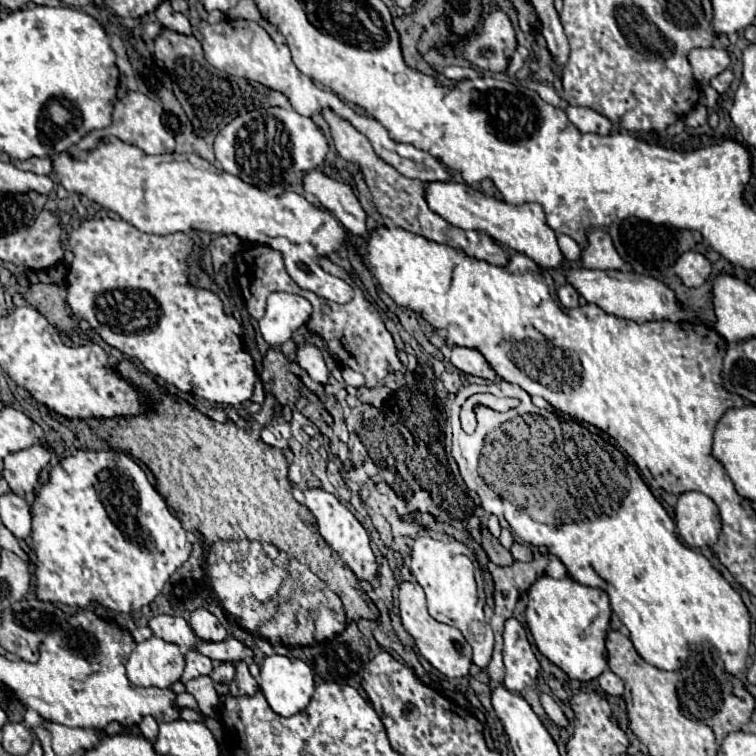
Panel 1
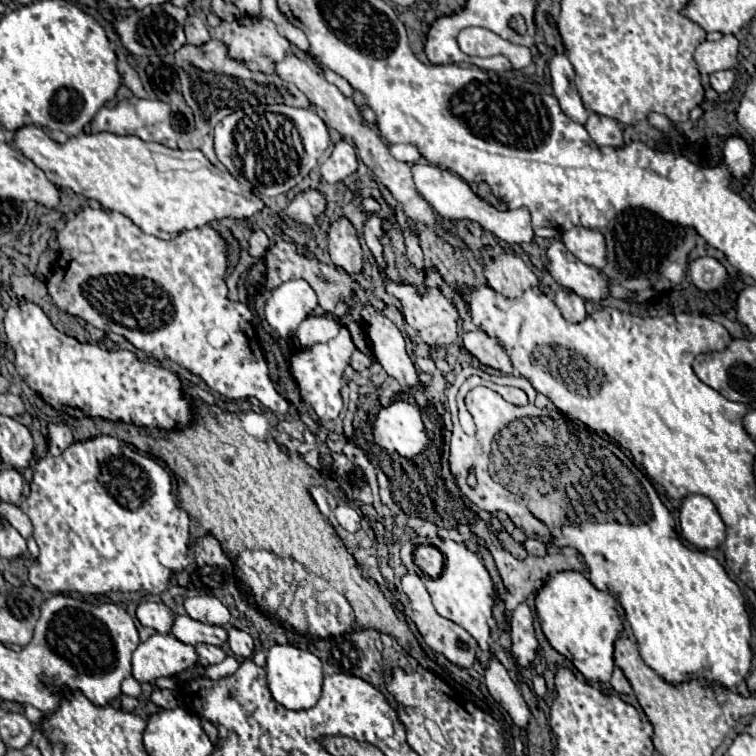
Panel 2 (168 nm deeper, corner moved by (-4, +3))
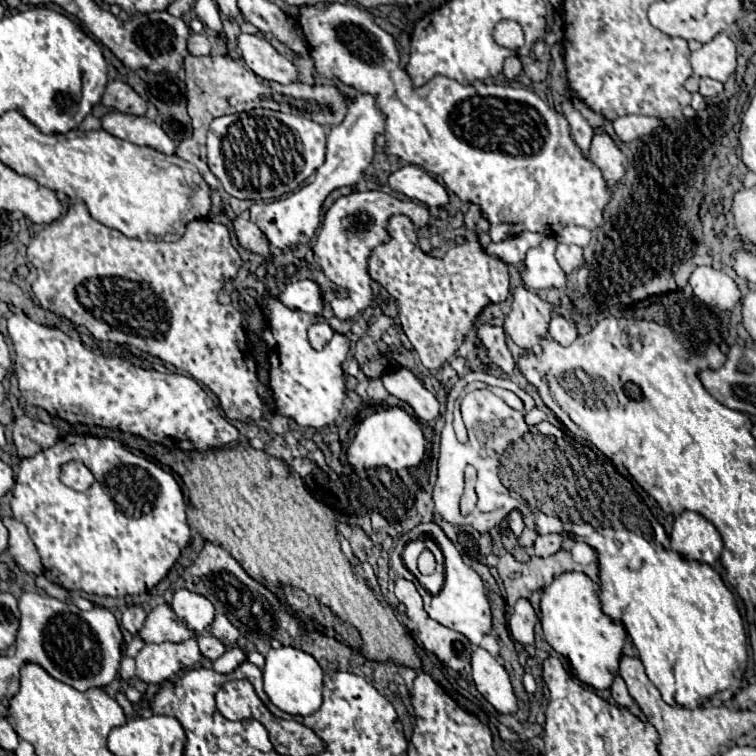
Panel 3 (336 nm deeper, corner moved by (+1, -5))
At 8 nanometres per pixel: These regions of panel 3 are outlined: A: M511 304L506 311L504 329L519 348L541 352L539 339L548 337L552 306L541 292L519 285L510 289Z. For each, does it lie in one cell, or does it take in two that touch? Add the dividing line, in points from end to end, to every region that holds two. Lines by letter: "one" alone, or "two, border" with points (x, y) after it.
A: one

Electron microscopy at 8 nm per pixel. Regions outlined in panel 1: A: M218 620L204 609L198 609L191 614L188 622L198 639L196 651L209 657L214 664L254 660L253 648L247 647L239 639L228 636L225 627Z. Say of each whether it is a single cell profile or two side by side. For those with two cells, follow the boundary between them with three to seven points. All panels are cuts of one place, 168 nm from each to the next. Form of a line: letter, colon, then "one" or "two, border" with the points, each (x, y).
A: two, border (229, 636), (219, 642), (198, 640)

